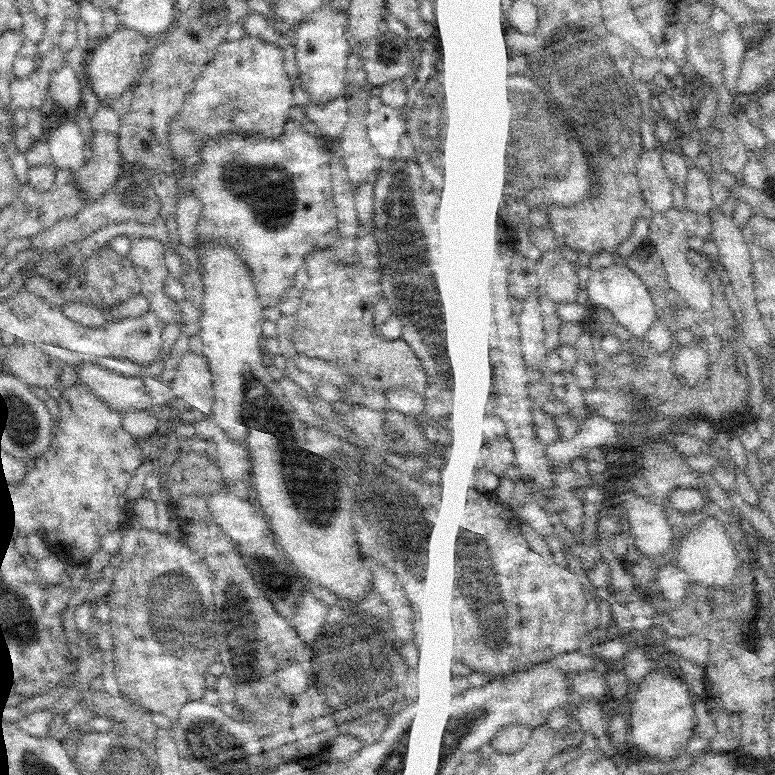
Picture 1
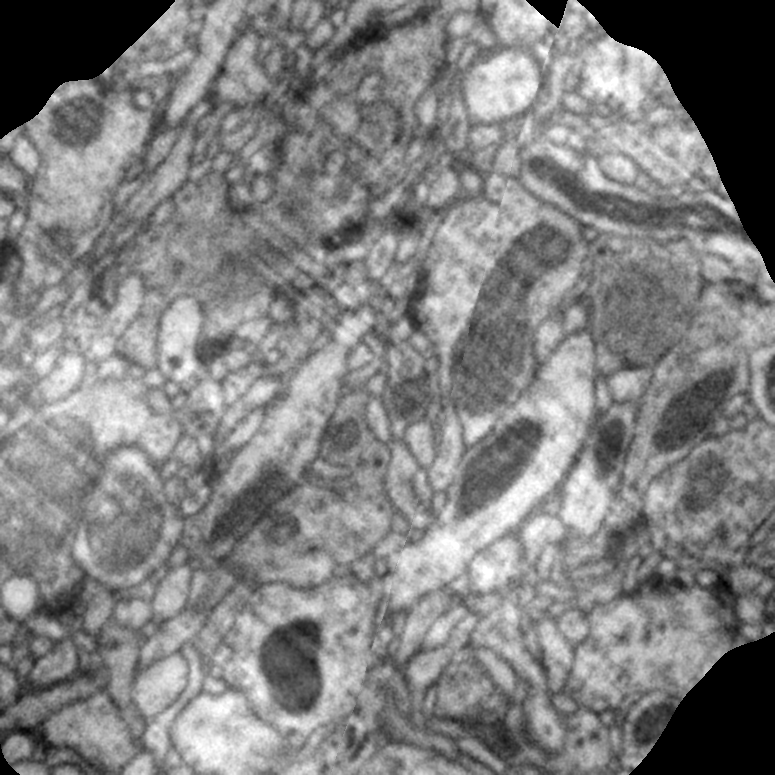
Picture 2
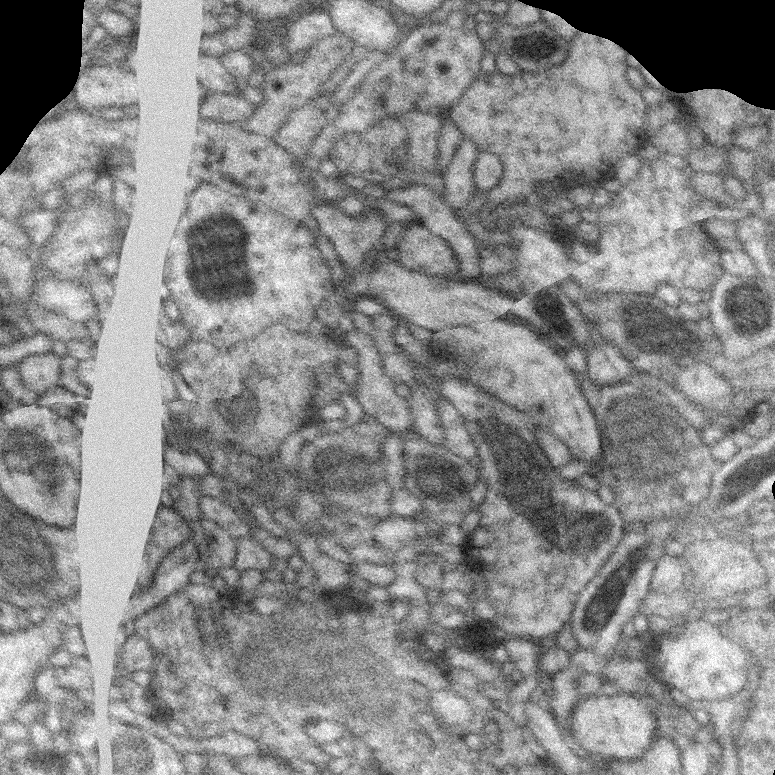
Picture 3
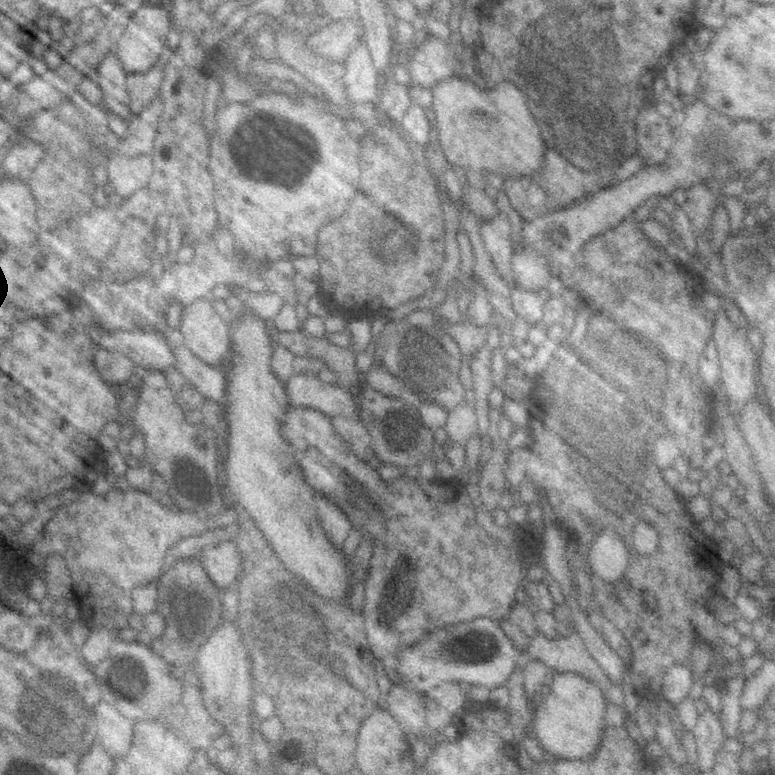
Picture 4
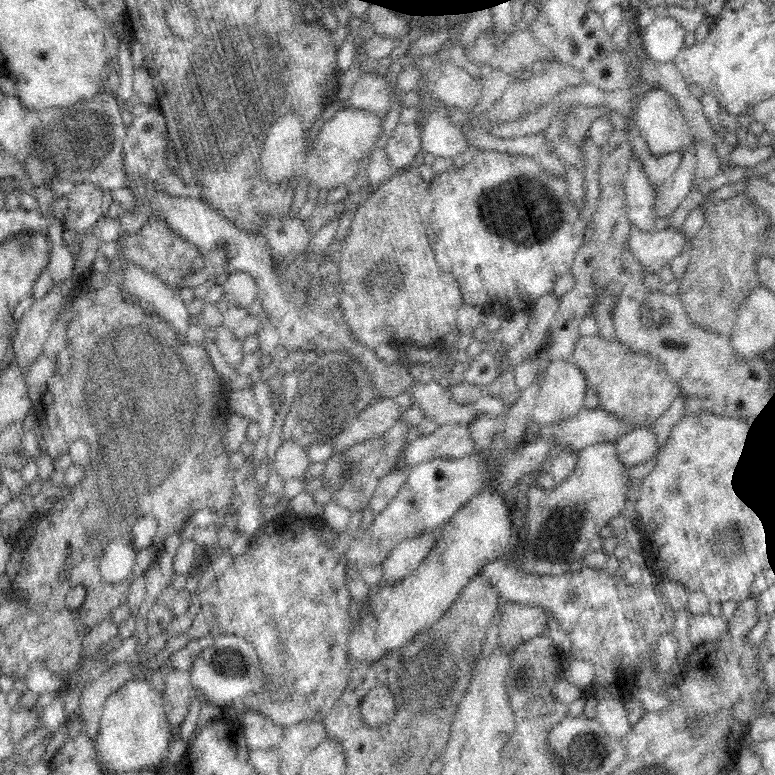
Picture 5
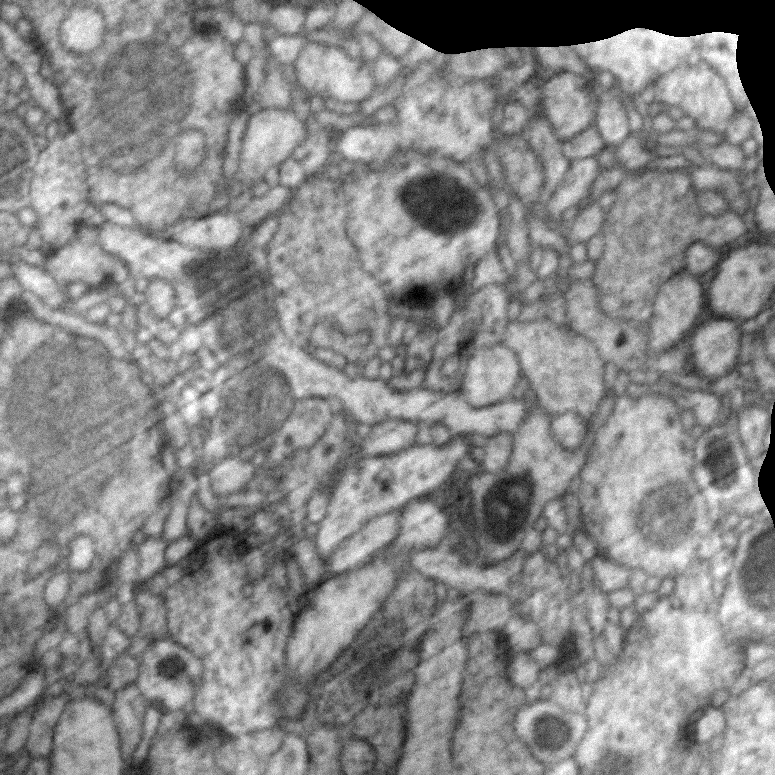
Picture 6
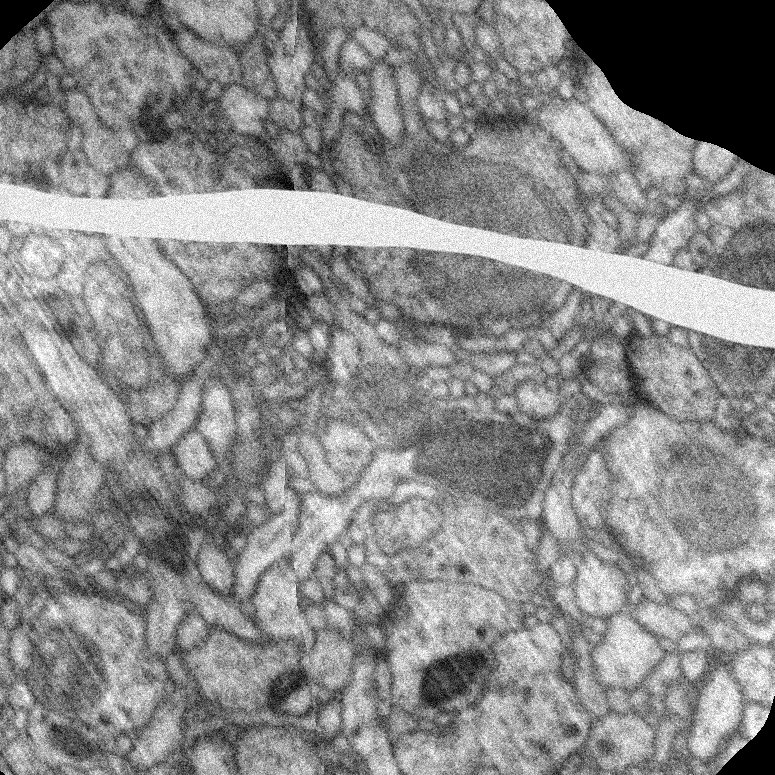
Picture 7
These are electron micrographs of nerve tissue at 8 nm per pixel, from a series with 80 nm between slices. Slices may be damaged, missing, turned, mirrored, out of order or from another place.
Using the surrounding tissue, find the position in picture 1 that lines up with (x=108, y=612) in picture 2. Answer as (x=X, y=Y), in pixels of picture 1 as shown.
(x=404, y=69)

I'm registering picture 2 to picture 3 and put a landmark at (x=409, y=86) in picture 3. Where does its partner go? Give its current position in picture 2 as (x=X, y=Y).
(x=530, y=733)

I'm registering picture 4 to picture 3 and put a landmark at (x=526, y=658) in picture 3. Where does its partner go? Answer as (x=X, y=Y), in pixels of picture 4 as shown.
(x=534, y=602)

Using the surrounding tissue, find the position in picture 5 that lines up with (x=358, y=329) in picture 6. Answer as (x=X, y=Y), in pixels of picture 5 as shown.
(x=434, y=330)

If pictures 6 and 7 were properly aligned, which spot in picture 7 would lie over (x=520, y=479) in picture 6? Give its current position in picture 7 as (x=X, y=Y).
(x=178, y=565)

